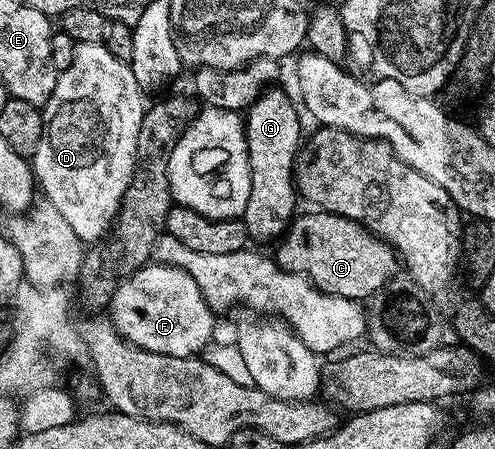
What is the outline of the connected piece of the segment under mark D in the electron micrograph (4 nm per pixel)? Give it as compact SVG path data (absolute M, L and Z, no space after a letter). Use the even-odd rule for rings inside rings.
M78 44L71 66L59 73L55 90L43 106L42 140L31 157L33 175L40 191L42 188L49 199L48 207L63 214L83 242L101 242L110 235L123 194L137 166L139 126L145 117L146 107L146 97L139 82L135 82L132 67L126 61L115 58L115 54L111 54L104 44Z

